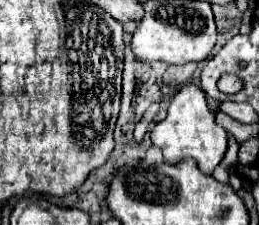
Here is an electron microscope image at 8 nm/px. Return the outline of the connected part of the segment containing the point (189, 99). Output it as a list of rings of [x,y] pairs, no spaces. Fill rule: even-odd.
[[[188,83],[188,85],[182,85],[178,89],[178,93],[172,97],[166,119],[154,125],[150,139],[156,147],[162,149],[166,163],[178,163],[186,157],[192,157],[198,161],[198,167],[202,173],[212,175],[214,167],[222,161],[222,157],[226,153],[228,133],[224,127],[220,127],[216,123],[214,115],[210,113],[208,103],[206,103],[206,95],[202,93],[202,89]]]

